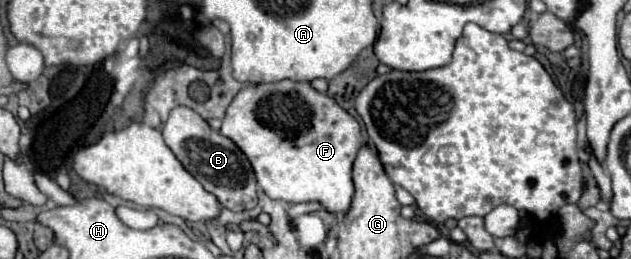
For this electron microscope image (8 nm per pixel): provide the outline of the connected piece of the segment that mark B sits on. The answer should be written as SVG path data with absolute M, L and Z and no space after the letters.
M174 107L168 121L162 127L162 135L176 159L190 171L218 203L232 211L246 211L256 207L256 177L246 155L236 147L234 141L214 131L196 111L190 107Z

